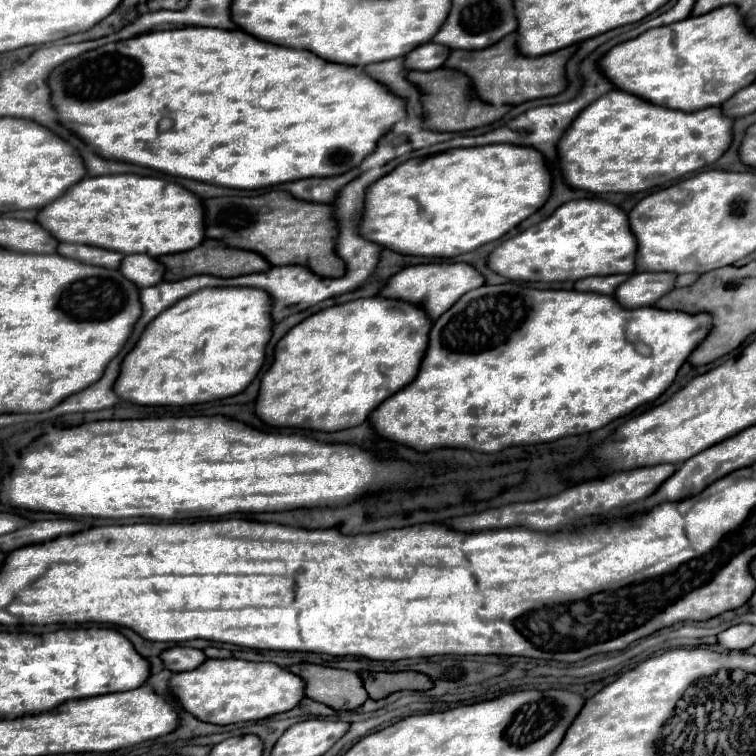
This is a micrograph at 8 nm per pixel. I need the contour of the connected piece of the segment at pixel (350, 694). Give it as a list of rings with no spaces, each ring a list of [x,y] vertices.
[[[294,663],[288,671],[304,681],[306,697],[332,709],[354,709],[368,699],[358,673],[314,663]]]

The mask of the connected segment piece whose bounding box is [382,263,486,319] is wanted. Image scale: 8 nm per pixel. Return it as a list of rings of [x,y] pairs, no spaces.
[[[422,263],[396,273],[384,287],[382,295],[410,301],[426,309],[432,319],[438,319],[442,313],[446,313],[446,309],[450,309],[450,305],[454,305],[454,301],[458,301],[458,297],[462,297],[462,293],[468,293],[470,289],[476,289],[484,283],[486,279],[482,277],[482,273],[468,263]]]

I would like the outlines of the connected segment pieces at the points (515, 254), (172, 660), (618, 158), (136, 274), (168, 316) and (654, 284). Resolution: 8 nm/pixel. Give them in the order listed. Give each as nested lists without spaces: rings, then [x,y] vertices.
[[[574,199],[558,207],[550,217],[496,247],[488,265],[522,281],[578,281],[590,275],[614,275],[636,271],[638,241],[630,229],[628,213],[604,199]]]
[[[174,645],[170,649],[164,649],[160,653],[160,659],[164,663],[164,667],[172,673],[178,673],[178,671],[192,671],[196,669],[202,661],[206,661],[206,657],[202,655],[200,649],[192,649],[192,647],[180,647],[180,645]]]
[[[612,89],[602,95],[598,101],[588,105],[580,117],[566,129],[558,143],[560,169],[564,179],[574,189],[584,189],[592,193],[636,193],[650,189],[654,185],[662,185],[684,177],[692,171],[698,171],[718,157],[730,147],[734,137],[734,117],[724,117],[720,107],[706,107],[698,111],[678,111],[654,105],[638,95]]]
[[[138,253],[138,255],[126,255],[120,265],[120,271],[126,279],[134,281],[138,287],[150,287],[162,281],[166,267],[154,257]]]
[[[250,287],[202,289],[160,313],[146,327],[136,347],[124,357],[114,391],[136,405],[196,405],[238,395],[262,369],[270,337],[270,297],[266,291]]]
[[[634,273],[628,281],[624,281],[614,297],[620,301],[622,307],[634,309],[644,305],[654,305],[662,295],[676,287],[674,273]]]

